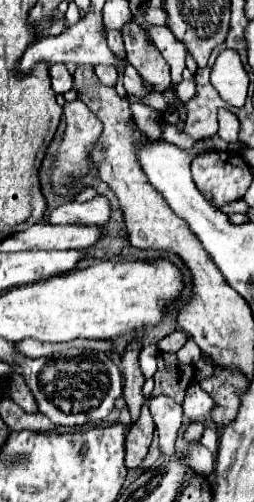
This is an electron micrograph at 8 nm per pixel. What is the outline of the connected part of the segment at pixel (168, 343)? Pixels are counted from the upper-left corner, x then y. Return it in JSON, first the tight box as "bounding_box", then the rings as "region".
{"bounding_box":[158,330,188,352],"region":[[[176,330],[176,332],[172,332],[170,336],[166,336],[166,338],[162,338],[158,342],[158,350],[162,350],[162,352],[178,352],[184,346],[186,340],[188,340],[186,332]]]}

